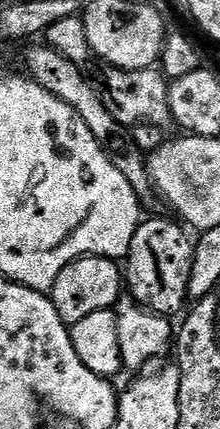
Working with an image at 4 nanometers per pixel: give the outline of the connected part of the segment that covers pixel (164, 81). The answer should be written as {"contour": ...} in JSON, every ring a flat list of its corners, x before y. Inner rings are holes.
{"contour":[[79,16,65,18,61,22,53,22,53,26,49,26,45,34,45,40,53,50,57,50,57,54,63,54,65,58,69,58,73,66,86,70,89,86,97,90,101,102,105,102,109,114,113,114,113,118,117,118,119,124,128,126,152,124,166,129,167,123,169,125,172,123,169,81,158,67,126,72,111,64,106,64,104,60,96,59,95,51,87,45,85,26],[91,60,95,60,92,68,89,67]]}

